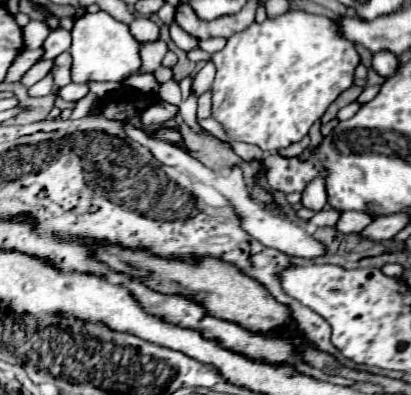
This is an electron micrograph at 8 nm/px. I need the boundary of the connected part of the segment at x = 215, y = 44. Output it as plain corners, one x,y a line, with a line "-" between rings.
209,38
209,40
201,40
199,46
201,46
205,52
213,54
213,52
219,52
219,50
225,46
225,38

